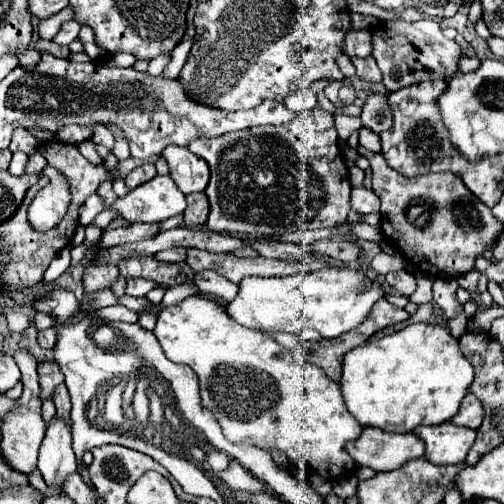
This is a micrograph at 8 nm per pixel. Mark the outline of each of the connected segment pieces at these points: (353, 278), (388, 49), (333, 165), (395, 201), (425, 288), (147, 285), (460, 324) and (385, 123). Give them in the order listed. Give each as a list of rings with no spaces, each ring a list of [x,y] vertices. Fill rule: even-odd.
[[[339,265],[291,277],[245,277],[245,281],[239,283],[237,297],[229,303],[227,313],[239,325],[257,331],[299,333],[301,329],[311,327],[319,331],[323,339],[335,339],[361,325],[383,295],[379,281],[349,269],[347,265]]]
[[[423,19],[417,23],[407,21],[387,21],[373,29],[373,53],[383,71],[383,85],[389,91],[403,89],[413,83],[427,79],[451,79],[459,71],[459,59],[463,57],[461,47],[441,33],[437,21]]]
[[[315,107],[295,117],[289,125],[281,127],[253,127],[243,131],[231,131],[219,137],[197,137],[187,145],[195,155],[203,157],[211,169],[211,181],[205,189],[211,213],[207,227],[211,231],[251,237],[271,237],[291,231],[307,231],[333,227],[347,221],[349,205],[349,167],[345,155],[341,155],[337,143],[337,131],[333,127],[333,115]]]
[[[357,147],[357,152],[371,163],[371,189],[381,199],[381,231],[385,239],[423,273],[443,275],[445,279],[463,275],[475,265],[475,257],[503,231],[491,209],[477,201],[455,173],[443,171],[409,179],[391,169],[381,153],[369,153],[363,147]]]
[[[419,279],[419,287],[417,291],[409,297],[409,301],[413,303],[431,303],[433,301],[433,293],[431,293],[431,281],[429,279]]]
[[[127,279],[125,285],[125,295],[133,295],[133,297],[145,297],[151,289],[155,289],[157,283],[147,281],[147,279]]]
[[[465,313],[457,315],[455,319],[451,319],[451,321],[449,321],[449,331],[451,331],[451,335],[457,337],[457,339],[463,337],[463,335],[467,333],[467,321],[469,321],[469,319],[465,317]]]
[[[373,91],[361,111],[361,121],[363,127],[371,129],[373,133],[381,133],[385,129],[391,129],[393,125],[393,115],[391,115],[391,105],[389,105],[389,91]]]

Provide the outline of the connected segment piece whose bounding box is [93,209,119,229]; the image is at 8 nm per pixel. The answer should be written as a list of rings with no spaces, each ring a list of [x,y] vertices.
[[[105,209],[105,211],[101,211],[97,217],[95,217],[95,221],[93,221],[93,225],[97,225],[97,227],[101,227],[101,229],[105,229],[113,219],[117,219],[119,217],[119,211],[111,211],[111,209]]]

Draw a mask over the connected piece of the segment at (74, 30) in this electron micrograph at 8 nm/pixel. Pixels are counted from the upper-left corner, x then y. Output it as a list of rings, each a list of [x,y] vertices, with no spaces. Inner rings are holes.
[[[65,21],[59,29],[59,33],[53,37],[53,41],[59,45],[69,45],[77,37],[77,33],[79,33],[79,25],[75,21]]]

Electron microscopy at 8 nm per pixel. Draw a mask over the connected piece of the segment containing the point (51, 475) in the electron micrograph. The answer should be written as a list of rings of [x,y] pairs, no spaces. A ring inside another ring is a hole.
[[[53,417],[47,427],[37,467],[49,489],[57,493],[61,493],[61,481],[69,473],[77,471],[75,453],[71,449],[71,427],[59,417]]]

